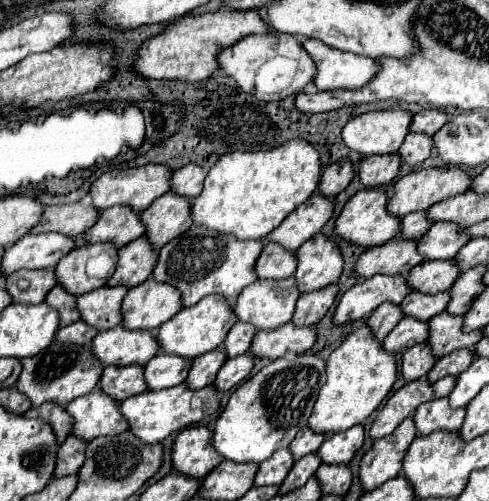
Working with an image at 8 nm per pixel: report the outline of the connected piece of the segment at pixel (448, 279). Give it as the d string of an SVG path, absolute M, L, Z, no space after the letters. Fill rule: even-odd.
M451 259L447 261L423 261L409 271L407 285L415 293L441 293L449 289L459 275L459 269L453 265Z

